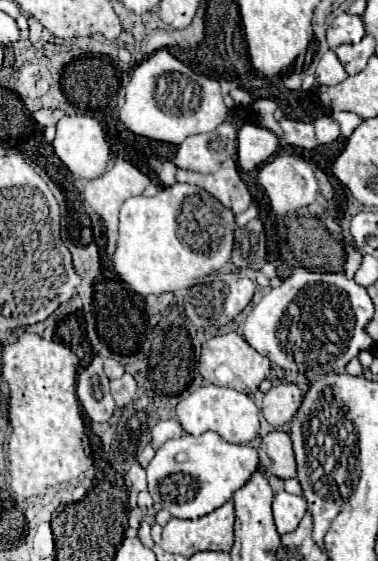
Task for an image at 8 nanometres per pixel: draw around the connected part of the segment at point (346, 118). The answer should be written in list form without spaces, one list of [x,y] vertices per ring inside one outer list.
[[[342,111],[342,113],[332,113],[332,117],[340,123],[340,129],[342,129],[342,135],[344,135],[344,137],[350,137],[352,131],[362,123],[362,119],[360,119],[356,113],[346,113],[346,111]]]

